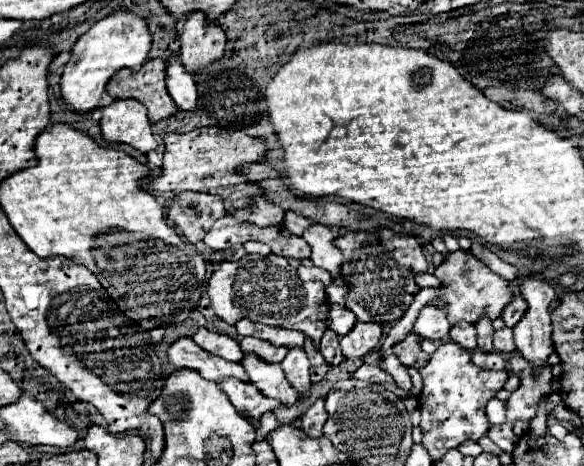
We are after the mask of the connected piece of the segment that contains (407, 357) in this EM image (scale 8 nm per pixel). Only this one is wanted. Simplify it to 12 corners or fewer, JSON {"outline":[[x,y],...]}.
{"outline":[[409,334],[393,348],[401,364],[419,368],[429,354],[421,350],[419,338]]}

